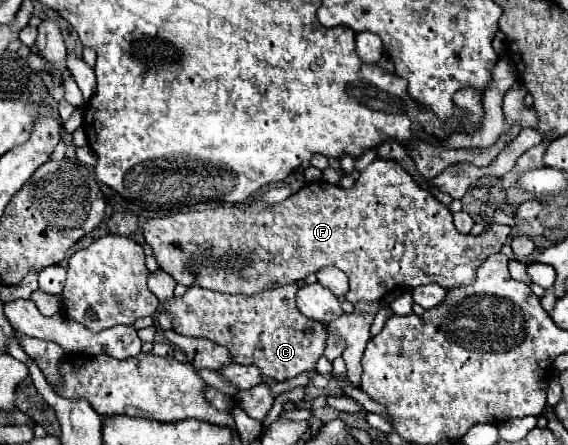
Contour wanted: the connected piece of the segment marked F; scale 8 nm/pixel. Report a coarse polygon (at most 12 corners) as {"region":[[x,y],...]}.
{"region":[[383,159],[349,189],[149,219],[185,287],[253,295],[335,265],[353,305],[471,285],[459,233]]}

